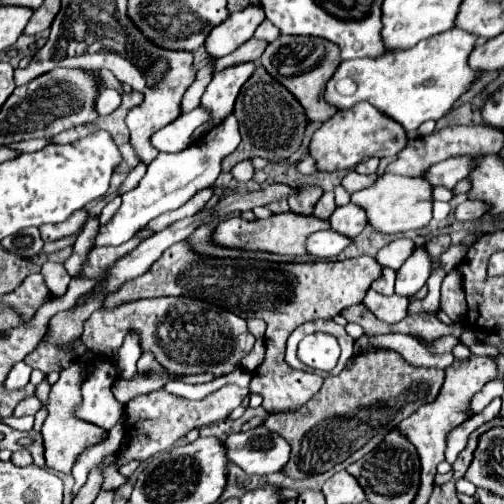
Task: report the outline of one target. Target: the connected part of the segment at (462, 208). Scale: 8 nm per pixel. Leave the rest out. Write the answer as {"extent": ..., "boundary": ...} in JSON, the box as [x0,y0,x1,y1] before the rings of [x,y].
{"extent":[455,200,487,222],"boundary":[[[467,200],[467,202],[463,202],[463,204],[457,206],[455,218],[459,222],[471,222],[471,220],[481,218],[485,212],[487,212],[487,206],[485,204],[479,204],[479,200],[477,202],[475,200]]]}

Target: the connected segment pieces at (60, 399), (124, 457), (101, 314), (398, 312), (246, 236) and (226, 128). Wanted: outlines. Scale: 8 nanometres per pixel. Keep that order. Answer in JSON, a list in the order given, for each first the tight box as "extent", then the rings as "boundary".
[{"extent":[43,364,105,474],"boundary":[[[71,364],[69,368],[61,370],[61,378],[51,386],[47,400],[47,420],[43,422],[43,446],[45,446],[45,464],[51,470],[71,474],[75,460],[79,454],[83,454],[87,448],[99,444],[105,438],[105,432],[89,422],[77,420],[73,416],[75,406],[81,403],[81,382],[85,380],[87,370],[83,364]]]},{"extent":[103,384,249,490],"boundary":[[[227,384],[203,400],[187,400],[187,398],[169,394],[165,390],[157,390],[157,392],[133,398],[125,406],[125,412],[127,412],[125,426],[127,426],[127,436],[131,438],[131,444],[125,450],[119,450],[117,464],[109,466],[103,472],[105,474],[103,490],[117,490],[119,486],[123,486],[127,482],[127,478],[119,474],[119,466],[123,466],[131,460],[147,460],[149,456],[153,456],[161,450],[169,450],[175,444],[175,440],[183,438],[191,428],[201,428],[201,426],[209,426],[219,420],[225,420],[227,414],[233,412],[247,394],[249,394],[249,388],[241,388],[237,384]]]},{"extent":[81,296,255,374],"boundary":[[[189,296],[135,300],[119,304],[111,310],[99,308],[85,322],[81,338],[91,352],[113,358],[131,328],[141,334],[143,350],[151,350],[155,360],[173,374],[229,374],[239,368],[241,358],[255,344],[255,336],[247,330],[247,322],[243,318],[211,302],[195,300]]]},{"extent":[363,290,409,322],"boundary":[[[369,290],[363,304],[383,322],[399,322],[407,316],[407,306],[409,306],[409,300],[403,298],[403,296],[379,296],[377,292]]]},{"extent":[213,212,331,256],"boundary":[[[285,212],[285,214],[273,214],[267,220],[255,220],[255,222],[247,222],[243,218],[227,218],[217,226],[213,238],[219,246],[301,256],[307,252],[307,248],[305,248],[307,236],[311,236],[313,232],[319,232],[319,230],[327,230],[327,228],[331,228],[331,224],[327,220],[319,220],[315,216],[299,216],[295,212]]]},{"extent":[95,114,239,246],"boundary":[[[229,114],[221,124],[211,128],[205,136],[195,140],[191,146],[187,146],[183,152],[177,154],[165,154],[161,152],[147,168],[147,174],[141,178],[139,186],[123,196],[123,204],[113,216],[113,220],[107,226],[99,228],[99,236],[95,238],[95,246],[119,246],[127,242],[137,230],[145,228],[153,218],[161,216],[163,212],[177,210],[183,206],[193,194],[197,194],[203,188],[211,188],[217,176],[221,174],[221,160],[235,152],[239,146],[239,124],[233,114]]]}]

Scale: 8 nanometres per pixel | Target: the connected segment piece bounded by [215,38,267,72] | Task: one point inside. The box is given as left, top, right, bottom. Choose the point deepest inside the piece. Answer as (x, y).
(251, 51)

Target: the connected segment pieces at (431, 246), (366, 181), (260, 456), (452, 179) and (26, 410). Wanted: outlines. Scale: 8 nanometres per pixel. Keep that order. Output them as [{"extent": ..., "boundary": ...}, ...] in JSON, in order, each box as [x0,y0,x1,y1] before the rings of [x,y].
[{"extent":[425,234,451,258],"boundary":[[[441,234],[441,236],[433,236],[427,244],[425,244],[425,248],[427,248],[427,254],[431,256],[431,258],[437,258],[437,256],[441,256],[447,248],[451,246],[451,238],[447,236],[447,234]]]},{"extent":[343,170,377,194],"boundary":[[[351,170],[345,178],[343,178],[343,188],[353,194],[357,190],[363,190],[363,188],[369,188],[373,182],[377,180],[375,174],[369,174],[369,176],[363,176],[363,174],[357,174],[355,170]]]},{"extent":[225,424,291,474],"boundary":[[[263,424],[247,432],[231,434],[225,446],[229,460],[241,466],[247,474],[279,472],[287,464],[291,452],[291,446]]]},{"extent":[427,156,479,188],"boundary":[[[453,156],[447,158],[435,166],[431,166],[431,170],[427,172],[427,182],[431,182],[433,186],[447,186],[453,188],[459,180],[467,178],[471,168],[475,168],[475,158],[479,156]]]},{"extent":[13,396,41,416],"boundary":[[[29,396],[25,398],[13,412],[13,416],[25,416],[25,414],[37,414],[37,410],[41,408],[41,400],[37,396]]]}]

